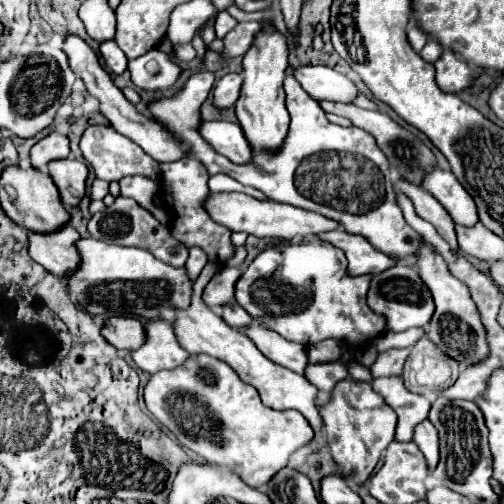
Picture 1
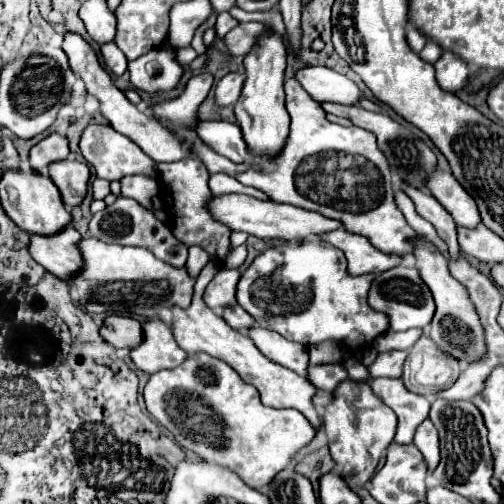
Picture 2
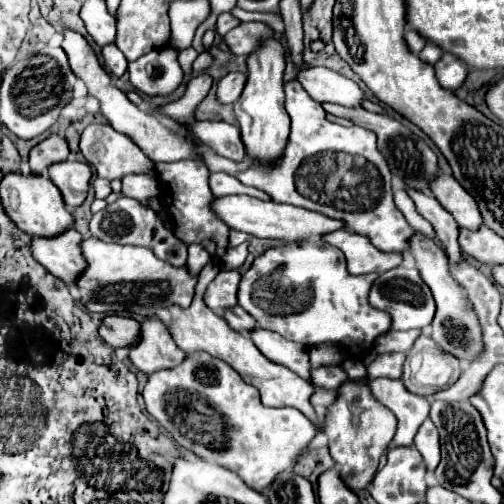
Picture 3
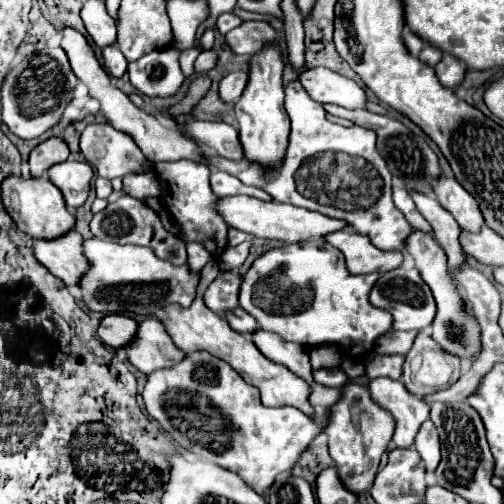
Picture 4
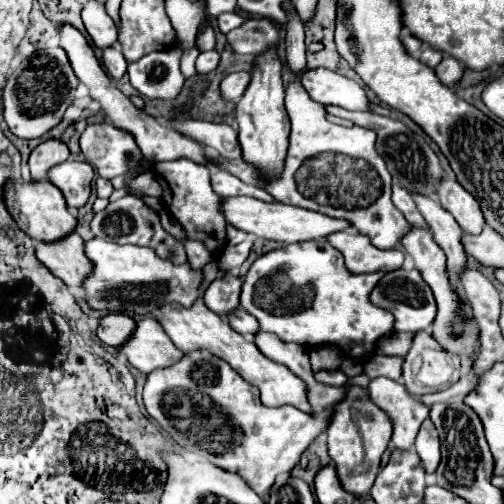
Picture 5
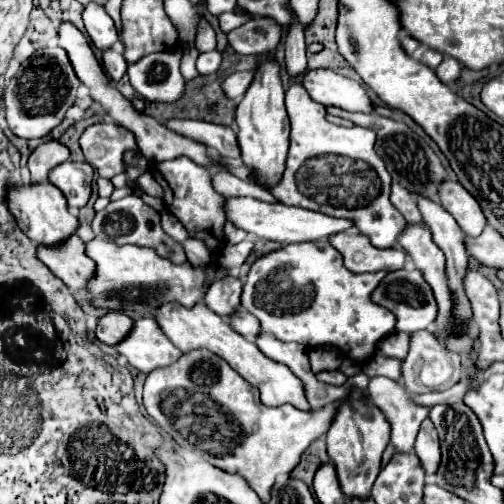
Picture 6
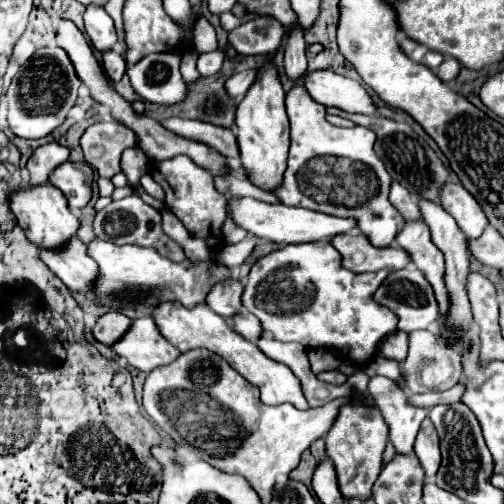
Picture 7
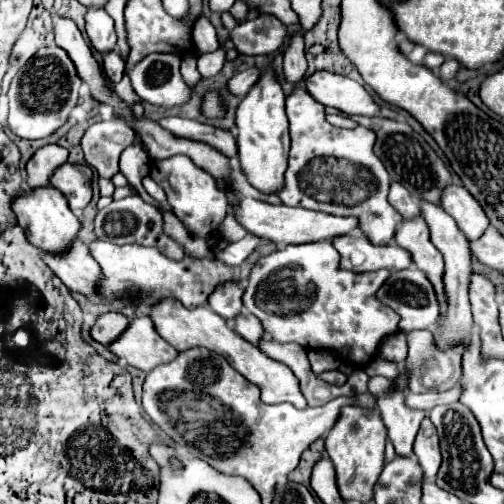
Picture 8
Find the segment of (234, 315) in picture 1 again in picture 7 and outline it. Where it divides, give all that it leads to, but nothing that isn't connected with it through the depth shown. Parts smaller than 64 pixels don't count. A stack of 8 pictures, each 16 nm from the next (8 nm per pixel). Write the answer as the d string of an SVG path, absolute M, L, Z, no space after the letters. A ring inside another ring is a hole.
M242 310L240 314L236 314L232 318L234 322L234 330L244 336L250 342L258 342L258 338L262 336L262 328L260 328L260 320L256 320L256 316L252 316L248 310Z

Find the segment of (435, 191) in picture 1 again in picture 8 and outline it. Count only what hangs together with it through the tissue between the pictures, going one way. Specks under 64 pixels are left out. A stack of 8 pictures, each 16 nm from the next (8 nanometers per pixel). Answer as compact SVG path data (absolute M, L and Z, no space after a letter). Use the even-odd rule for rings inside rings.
M448 186L442 194L442 208L456 220L462 234L472 242L478 240L490 226L488 216L472 194L462 186Z

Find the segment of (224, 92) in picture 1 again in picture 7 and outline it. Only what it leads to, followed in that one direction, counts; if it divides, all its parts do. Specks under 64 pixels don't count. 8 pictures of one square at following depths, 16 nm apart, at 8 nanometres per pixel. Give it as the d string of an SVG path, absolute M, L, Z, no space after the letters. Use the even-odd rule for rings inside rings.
M252 68L252 70L244 70L244 72L236 72L232 78L226 80L226 90L230 96L242 100L242 96L246 94L246 90L250 90L250 86L256 82L256 76L258 76L258 70Z

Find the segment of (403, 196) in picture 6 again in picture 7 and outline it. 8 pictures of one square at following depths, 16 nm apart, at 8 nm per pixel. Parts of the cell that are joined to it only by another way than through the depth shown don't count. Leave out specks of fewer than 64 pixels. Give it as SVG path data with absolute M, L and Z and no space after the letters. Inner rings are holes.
M392 182L390 186L390 204L406 218L406 220L414 220L420 218L420 208L414 202L414 198L404 190L404 186L400 186L398 182Z

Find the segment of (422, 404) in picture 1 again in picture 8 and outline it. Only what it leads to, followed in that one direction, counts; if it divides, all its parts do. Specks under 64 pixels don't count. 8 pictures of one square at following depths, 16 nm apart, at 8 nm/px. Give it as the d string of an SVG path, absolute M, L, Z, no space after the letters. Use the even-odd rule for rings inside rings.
M372 376L368 380L368 392L378 396L378 410L382 414L388 438L396 448L396 454L412 456L412 444L426 412L406 408L404 394L392 392L392 380L384 376Z

